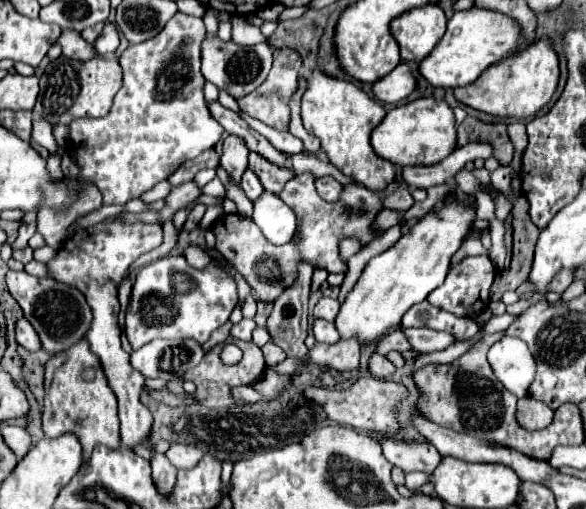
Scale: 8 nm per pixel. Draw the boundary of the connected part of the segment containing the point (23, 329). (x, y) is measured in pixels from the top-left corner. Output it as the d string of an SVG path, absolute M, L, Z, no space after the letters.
M20 319L16 323L16 341L28 351L40 351L42 349L42 341L40 341L38 333L34 331L34 327L26 319Z

